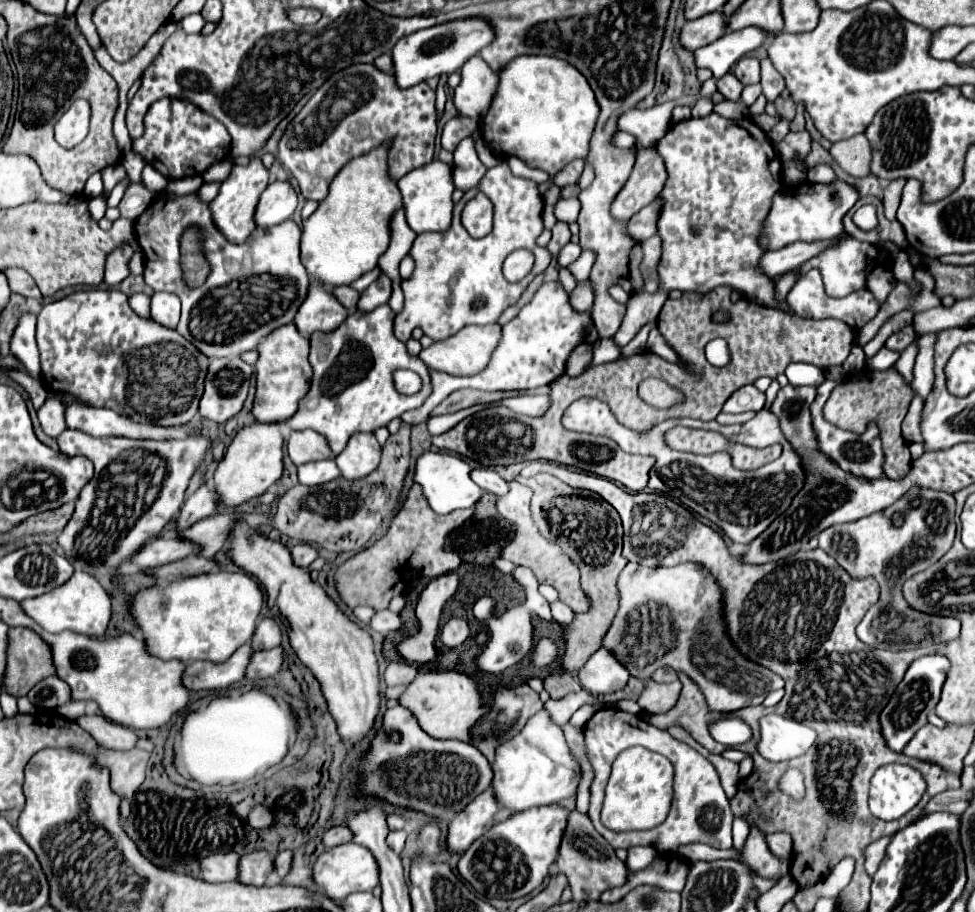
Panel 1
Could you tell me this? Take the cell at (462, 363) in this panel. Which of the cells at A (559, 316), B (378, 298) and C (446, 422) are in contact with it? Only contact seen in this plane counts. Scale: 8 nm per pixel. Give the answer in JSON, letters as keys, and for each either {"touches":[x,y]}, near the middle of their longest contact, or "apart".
{"A":{"touches":[474,373]},"B":"apart","C":"apart"}

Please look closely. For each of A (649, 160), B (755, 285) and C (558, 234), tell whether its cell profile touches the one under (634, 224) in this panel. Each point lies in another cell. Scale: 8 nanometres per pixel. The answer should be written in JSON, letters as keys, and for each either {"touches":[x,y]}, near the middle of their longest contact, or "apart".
{"A":{"touches":[641,209]},"B":{"touches":[658,215]},"C":"apart"}

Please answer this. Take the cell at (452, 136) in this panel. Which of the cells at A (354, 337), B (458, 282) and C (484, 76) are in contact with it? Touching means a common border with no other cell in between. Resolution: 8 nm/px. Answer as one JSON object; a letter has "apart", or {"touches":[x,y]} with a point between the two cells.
{"A":"apart","B":"apart","C":{"touches":[471,118]}}

